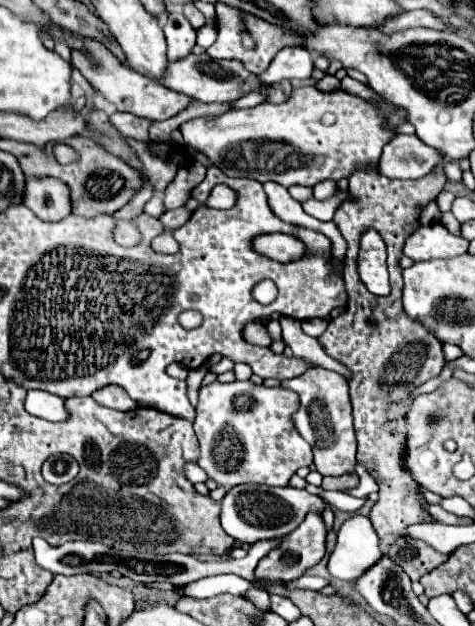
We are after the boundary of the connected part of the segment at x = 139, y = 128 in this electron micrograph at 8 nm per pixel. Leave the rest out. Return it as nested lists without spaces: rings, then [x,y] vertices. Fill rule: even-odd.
[[[115,112],[109,116],[109,122],[113,124],[113,128],[117,128],[123,136],[129,138],[137,138],[141,142],[149,142],[149,126],[153,124],[153,120],[145,120],[127,112]]]

